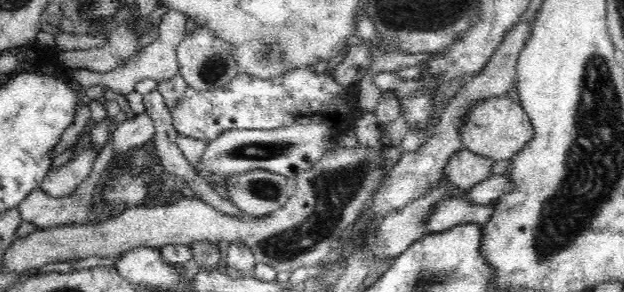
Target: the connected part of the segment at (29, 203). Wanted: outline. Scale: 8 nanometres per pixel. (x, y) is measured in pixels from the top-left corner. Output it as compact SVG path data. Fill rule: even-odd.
M112 130L109 132L108 143L105 144L103 150L98 154L88 178L86 178L72 194L52 197L46 194L46 192L43 192L41 188L34 190L24 198L23 202L17 207L18 211L20 211L20 215L22 215L22 221L34 224L40 229L49 229L50 227L58 227L61 225L88 225L92 223L92 218L96 216L97 210L97 207L94 206L94 194L97 194L99 191L99 183L104 178L105 167L114 160L116 155L112 137L110 136L113 136ZM100 174L102 174L102 176Z

